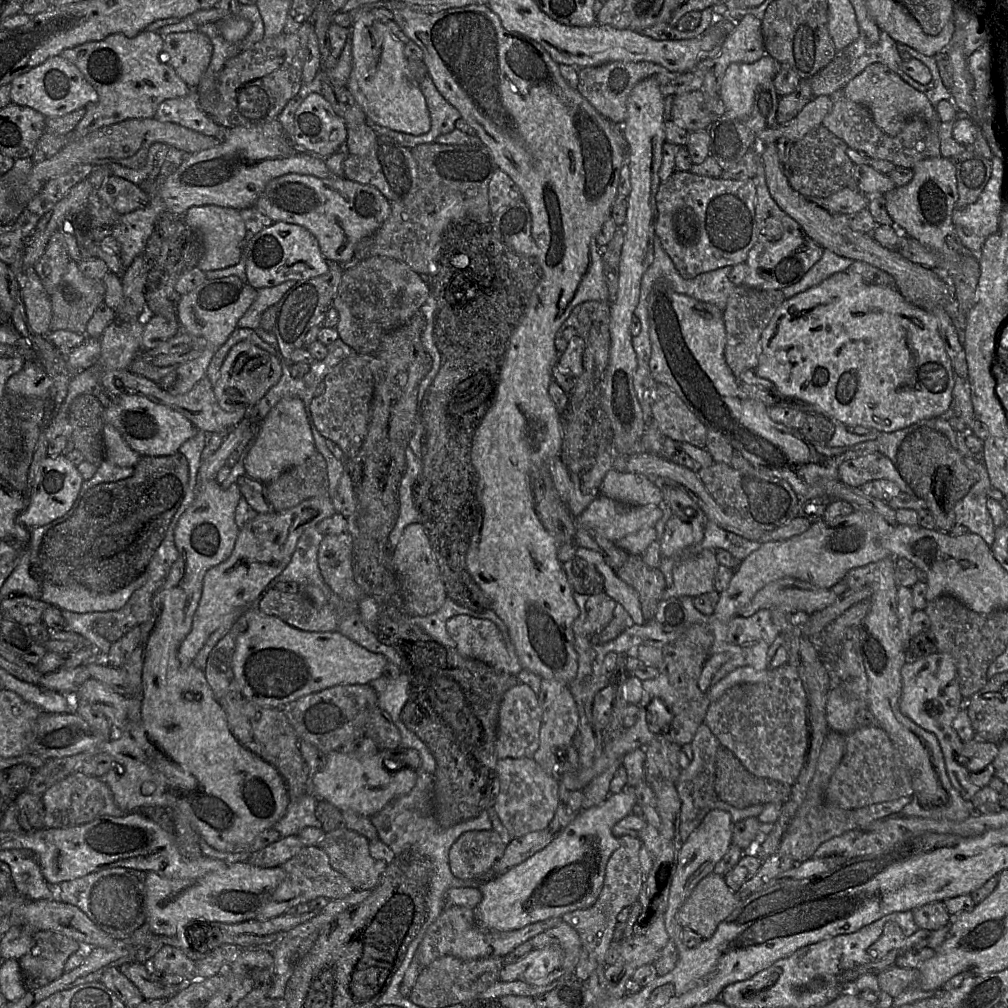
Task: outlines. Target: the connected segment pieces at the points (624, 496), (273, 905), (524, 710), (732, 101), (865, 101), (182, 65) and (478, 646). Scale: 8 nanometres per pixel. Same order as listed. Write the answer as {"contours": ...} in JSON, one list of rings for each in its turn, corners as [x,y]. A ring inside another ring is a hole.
{"contours":[[[[612,468],[603,479],[600,493],[627,505],[662,505],[661,490],[642,474]]],[[[306,846],[298,854],[289,859],[282,865],[285,870],[285,878],[281,884],[277,887],[273,893],[270,901],[264,907],[264,909],[258,914],[256,920],[265,921],[271,918],[276,918],[278,916],[288,913],[288,910],[300,903],[311,902],[317,897],[323,896],[329,899],[342,899],[353,891],[355,887],[353,884],[339,871],[337,871],[331,864],[328,854],[319,848],[318,846]]],[[[520,682],[504,695],[500,704],[494,752],[498,759],[533,758],[539,747],[542,710],[538,695]]],[[[765,54],[758,61],[732,63],[719,82],[719,95],[728,116],[744,120],[753,108],[756,88],[764,81],[773,80],[780,63]]],[[[879,63],[866,67],[844,87],[843,91],[847,99],[866,106],[870,110],[875,124],[889,136],[897,135],[906,122],[913,117],[923,118],[927,121],[938,118],[935,108],[923,93],[911,87],[892,70]]],[[[199,31],[172,33],[164,37],[164,57],[177,75],[196,88],[212,59],[210,39]]],[[[456,615],[446,622],[457,652],[480,660],[498,672],[508,672],[510,656],[498,627],[490,620]]]]}

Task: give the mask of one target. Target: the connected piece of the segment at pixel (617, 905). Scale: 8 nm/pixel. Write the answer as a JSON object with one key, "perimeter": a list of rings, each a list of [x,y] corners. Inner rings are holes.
{"perimeter":[[[624,835],[619,838],[620,846],[611,855],[607,866],[604,885],[596,902],[585,909],[567,912],[562,921],[572,926],[579,934],[581,952],[574,970],[574,976],[581,982],[586,981],[590,974],[605,963],[605,955],[614,943],[614,929],[619,912],[638,900],[645,875],[641,869],[639,851],[642,843],[638,837]]]}

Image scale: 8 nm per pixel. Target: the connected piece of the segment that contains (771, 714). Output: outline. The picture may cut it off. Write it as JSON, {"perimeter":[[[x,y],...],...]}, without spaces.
{"perimeter":[[[787,663],[775,669],[773,672],[773,677],[766,682],[742,683],[733,686],[732,688],[727,690],[720,699],[711,702],[706,712],[704,723],[716,736],[720,744],[728,748],[739,759],[742,765],[754,776],[784,782],[790,786],[793,786],[797,781],[804,767],[809,747],[808,700],[806,690],[803,686],[798,671],[792,665]]]}

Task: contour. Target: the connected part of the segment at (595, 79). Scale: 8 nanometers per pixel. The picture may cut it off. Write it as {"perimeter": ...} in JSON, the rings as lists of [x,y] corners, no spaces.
{"perimeter":[[[610,62],[597,67],[579,68],[577,91],[604,117],[615,124],[622,124],[627,115],[627,100],[636,84],[654,78],[660,85],[668,84],[679,74],[652,62]]]}

